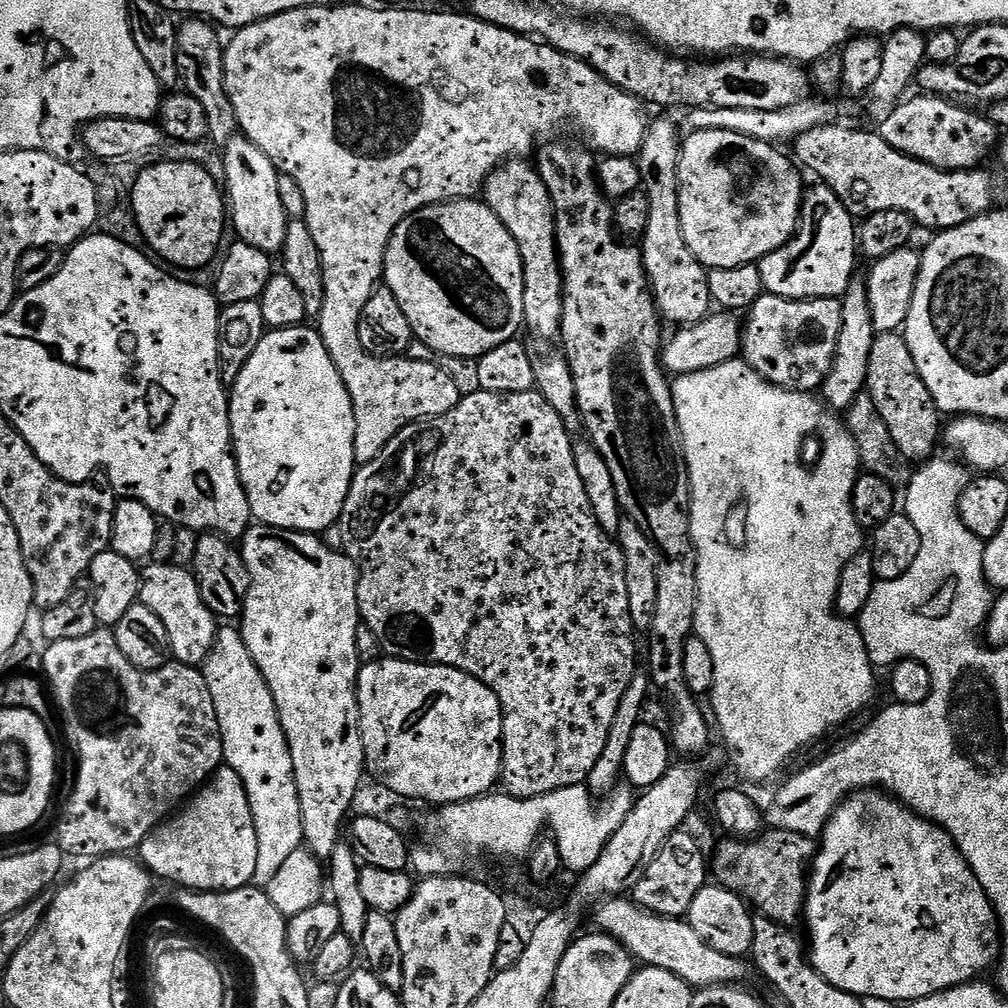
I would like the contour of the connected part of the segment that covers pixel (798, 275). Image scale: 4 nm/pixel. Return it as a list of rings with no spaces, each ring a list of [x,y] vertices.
[[[816,186],[820,188],[809,187],[804,197],[804,203],[800,205],[800,222],[796,230],[795,236],[792,236],[778,250],[774,250],[770,254],[766,254],[760,261],[760,273],[762,274],[762,282],[764,283],[764,291],[769,296],[781,296],[787,300],[834,300],[843,297],[844,291],[850,286],[850,282],[857,275],[856,260],[858,261],[858,224],[851,212],[846,210],[846,206],[842,206],[842,202],[834,194],[834,190],[830,190],[826,186]]]

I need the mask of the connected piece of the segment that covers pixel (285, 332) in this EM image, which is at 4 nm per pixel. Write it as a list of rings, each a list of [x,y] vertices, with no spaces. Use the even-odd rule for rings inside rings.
[[[308,327],[265,331],[262,342],[258,342],[258,350],[250,354],[246,366],[242,366],[242,374],[238,374],[236,383],[231,385],[228,413],[232,423],[232,447],[236,453],[236,469],[240,472],[240,481],[244,483],[244,492],[252,507],[253,517],[259,523],[268,525],[269,528],[289,528],[291,532],[321,534],[328,526],[339,521],[340,512],[344,508],[352,485],[352,477],[356,475],[358,465],[354,458],[354,406],[350,402],[350,394],[342,382],[342,374],[338,374],[322,342],[319,331],[315,327]]]

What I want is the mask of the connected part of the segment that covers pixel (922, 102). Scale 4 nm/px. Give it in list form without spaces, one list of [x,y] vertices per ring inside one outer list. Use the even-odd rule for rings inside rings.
[[[916,94],[913,100],[910,99],[905,99],[899,103],[890,118],[878,125],[880,136],[887,144],[894,146],[894,150],[898,150],[907,156],[913,156],[916,160],[926,162],[935,168],[944,168],[947,172],[957,172],[963,168],[981,167],[985,163],[983,160],[991,152],[993,155],[998,144],[998,128],[987,115],[975,116],[974,113],[959,108],[959,103],[948,98]]]

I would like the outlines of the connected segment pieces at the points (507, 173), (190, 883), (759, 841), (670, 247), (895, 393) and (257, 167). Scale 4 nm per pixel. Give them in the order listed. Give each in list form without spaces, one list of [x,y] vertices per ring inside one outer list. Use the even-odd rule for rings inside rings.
[[[523,159],[509,160],[494,169],[482,189],[483,203],[510,230],[518,242],[524,271],[524,323],[540,340],[556,340],[560,334],[564,305],[564,273],[560,270],[560,255],[556,249],[556,211],[542,182],[540,173]]]
[[[221,766],[173,815],[145,838],[138,849],[139,859],[153,877],[173,880],[181,889],[197,892],[233,892],[247,888],[254,878],[254,866],[258,866],[258,834],[254,830],[254,818],[242,778],[233,768]]]
[[[768,830],[755,838],[728,838],[716,848],[716,857],[711,857],[710,872],[715,883],[729,888],[745,900],[759,915],[770,918],[775,924],[796,926],[804,914],[804,899],[808,896],[808,882],[812,862],[816,858],[817,841],[811,836]]]
[[[653,119],[648,125],[648,134],[644,139],[638,159],[640,173],[644,179],[642,191],[650,202],[650,219],[642,237],[642,255],[646,274],[652,283],[652,294],[656,297],[656,307],[660,309],[665,321],[673,320],[676,326],[697,324],[713,311],[714,305],[710,286],[709,269],[686,246],[682,234],[680,217],[680,145],[681,133],[676,133],[676,124],[672,120]]]
[[[881,332],[874,346],[870,346],[870,366],[866,390],[890,430],[890,438],[909,462],[927,462],[937,455],[936,443],[942,440],[942,413],[934,402],[918,366],[914,366],[914,354],[900,332]],[[916,460],[916,461],[915,461]]]
[[[238,134],[229,144],[223,145],[224,180],[226,185],[226,204],[230,209],[230,224],[236,227],[241,241],[254,250],[262,250],[269,254],[278,254],[286,242],[288,215],[282,210],[282,198],[278,198],[278,178],[274,162],[258,150],[243,134]]]

